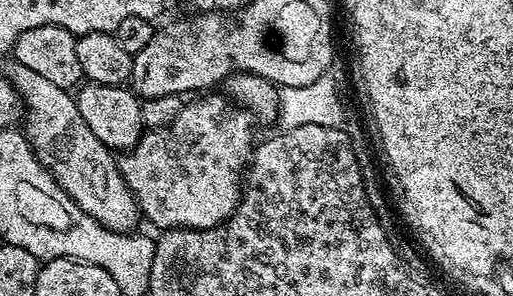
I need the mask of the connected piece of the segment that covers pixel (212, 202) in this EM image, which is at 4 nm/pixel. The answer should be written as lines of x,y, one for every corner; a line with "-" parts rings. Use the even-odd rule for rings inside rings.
201,94
190,99
193,100
190,104
189,101
182,103
179,114
175,114
170,124
146,131
139,138
137,145
122,155
125,157
120,157
119,167
123,174
123,182
127,182
140,215
144,219
146,216
157,230
214,228
216,224
227,220
237,209
237,203
241,201
243,177
255,147
255,139
253,140
255,121
247,108
233,105
224,95
223,97
209,95
213,94

